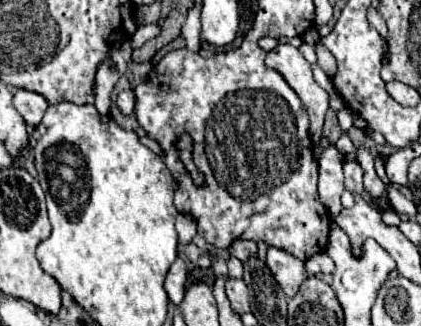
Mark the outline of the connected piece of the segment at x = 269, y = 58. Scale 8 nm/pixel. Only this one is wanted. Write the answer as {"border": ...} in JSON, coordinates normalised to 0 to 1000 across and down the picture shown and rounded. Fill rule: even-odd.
{"border":[[[663,135],[653,153],[634,160],[629,202],[658,215],[715,301],[739,362],[739,429],[753,442],[762,429],[767,356],[781,331],[781,282],[748,252],[734,190],[691,135]]]}

